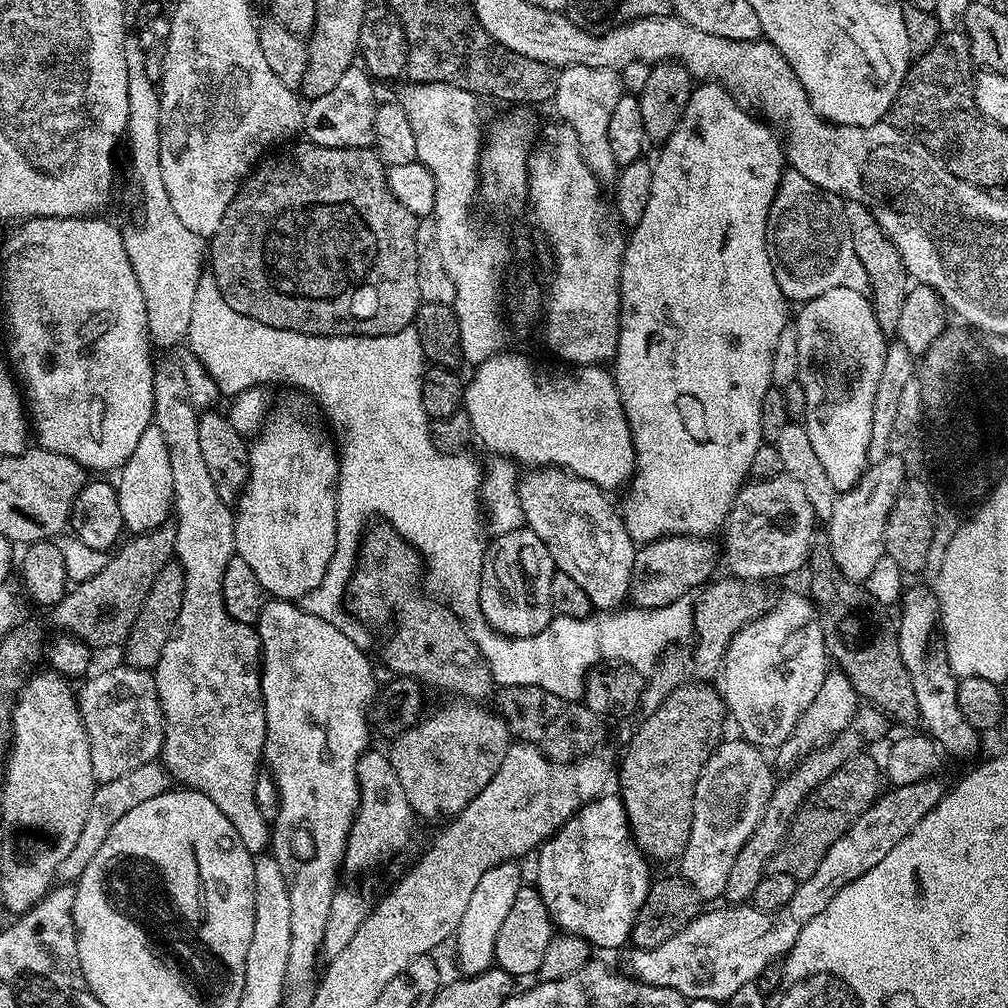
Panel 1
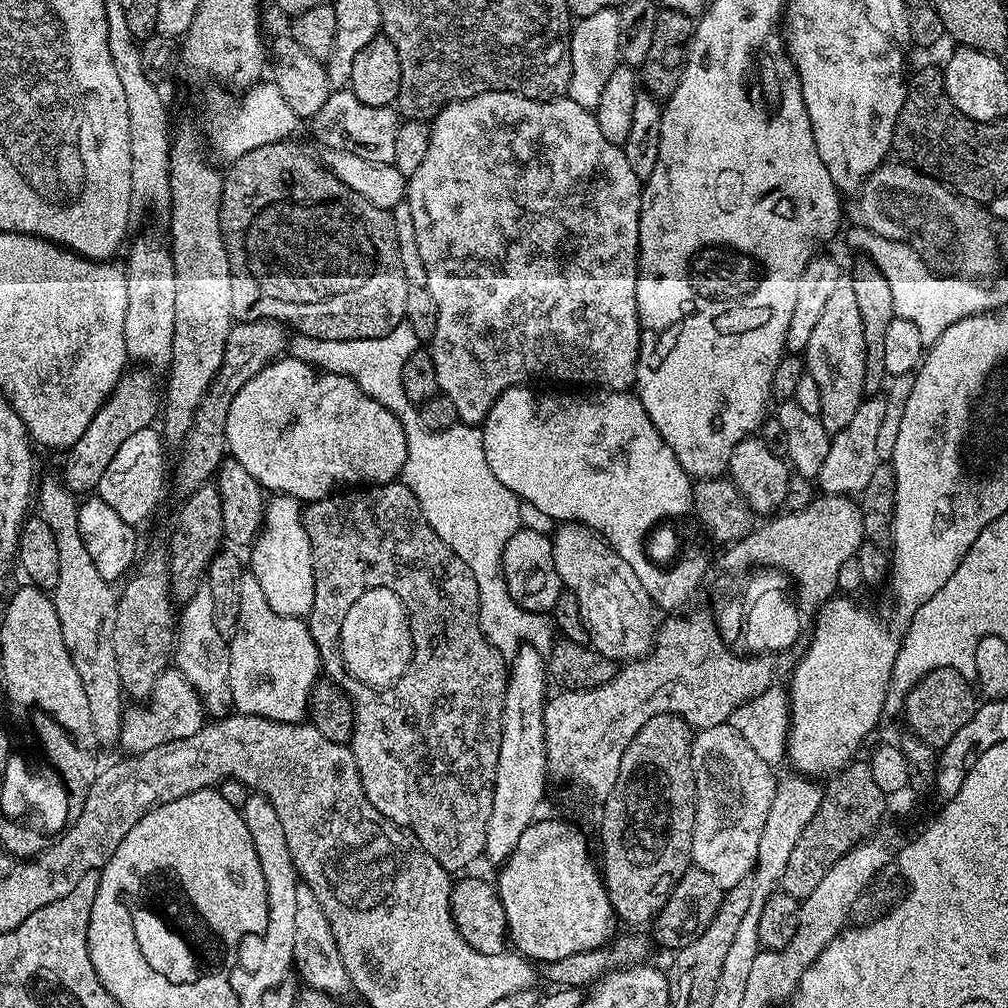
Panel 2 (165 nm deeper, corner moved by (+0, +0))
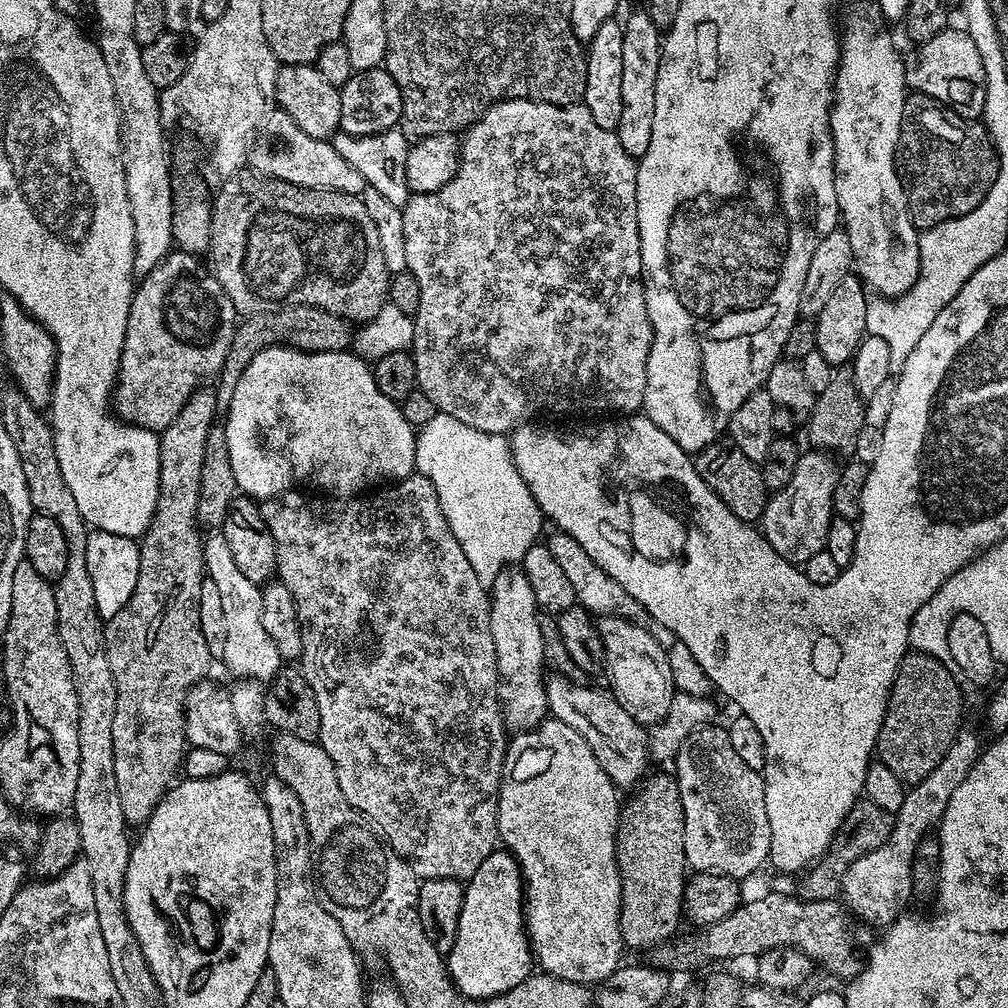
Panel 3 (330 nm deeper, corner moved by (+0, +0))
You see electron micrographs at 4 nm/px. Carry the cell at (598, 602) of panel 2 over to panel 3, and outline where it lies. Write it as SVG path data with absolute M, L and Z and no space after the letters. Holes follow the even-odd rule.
M601 616L598 620L604 647L604 672L610 680L608 686L613 699L635 721L648 728L664 720L676 691L667 651L656 640L655 631L647 632L642 625L622 616Z

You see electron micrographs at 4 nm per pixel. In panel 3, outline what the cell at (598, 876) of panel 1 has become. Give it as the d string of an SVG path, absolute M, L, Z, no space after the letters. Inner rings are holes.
M497 850L489 854L486 862L482 862L482 866L478 866L464 884L458 934L454 938L454 946L446 953L446 967L456 989L469 1000L489 1000L491 996L514 990L514 986L533 975L532 945L528 942L528 929L524 923L524 878L511 852Z

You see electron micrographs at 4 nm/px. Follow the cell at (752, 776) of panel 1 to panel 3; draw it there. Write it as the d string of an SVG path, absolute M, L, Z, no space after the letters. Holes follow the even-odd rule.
M701 726L697 728L678 750L674 761L676 785L680 791L682 814L684 815L684 859L693 873L709 872L745 878L759 870L769 859L772 841L770 818L766 818L766 790L764 777L750 770L742 758L730 746L730 738L723 727Z

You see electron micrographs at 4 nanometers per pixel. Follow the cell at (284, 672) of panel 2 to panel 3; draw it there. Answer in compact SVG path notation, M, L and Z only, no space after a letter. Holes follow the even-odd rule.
M209 531L203 541L204 571L214 586L218 586L218 594L222 597L222 607L226 613L226 642L222 663L233 672L233 677L270 682L280 671L282 658L278 654L278 646L270 642L270 634L266 634L260 621L261 585L250 582L250 578L240 573L230 554L230 546L226 546L223 531Z

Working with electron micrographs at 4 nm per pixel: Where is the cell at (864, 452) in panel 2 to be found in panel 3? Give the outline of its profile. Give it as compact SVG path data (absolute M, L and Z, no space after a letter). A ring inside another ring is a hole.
M823 450L801 451L790 482L769 495L768 504L760 515L760 531L768 539L770 546L774 546L774 550L791 564L804 566L814 554L827 549L826 534L830 534L834 519L834 486L838 486L841 470L841 465L836 464L836 460L833 453Z

